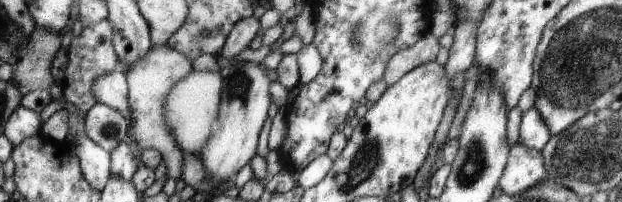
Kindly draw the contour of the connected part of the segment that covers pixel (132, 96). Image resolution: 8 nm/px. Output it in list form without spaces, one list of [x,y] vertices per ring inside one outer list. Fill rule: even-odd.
[[[165,44],[152,45],[145,55],[125,65],[119,65],[117,59],[116,70],[125,74],[127,84],[128,110],[130,122],[126,125],[126,140],[132,140],[139,149],[152,149],[162,157],[166,169],[166,177],[177,180],[180,177],[182,164],[182,151],[176,146],[173,136],[166,131],[162,117],[162,103],[166,93],[173,84],[181,79],[194,63],[189,61],[182,53],[167,47]]]

